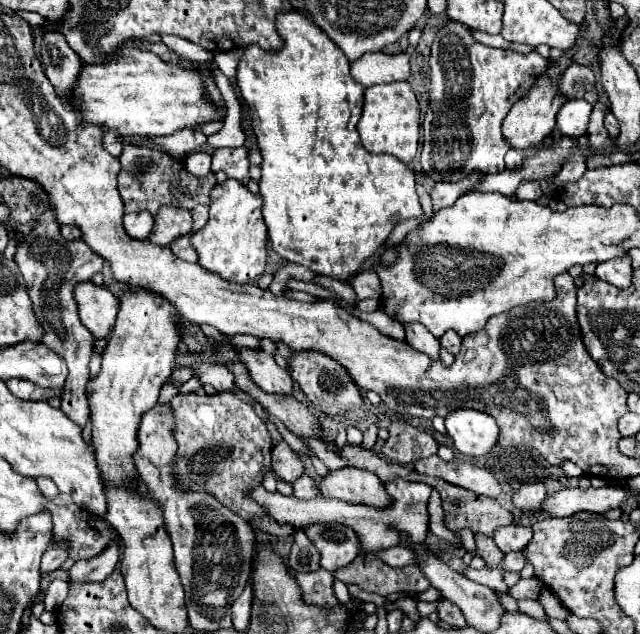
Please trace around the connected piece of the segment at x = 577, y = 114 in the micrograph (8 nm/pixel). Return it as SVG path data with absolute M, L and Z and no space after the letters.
M568 100L558 116L556 116L556 122L558 122L558 130L564 134L564 136L570 136L570 138L578 138L580 134L586 132L588 128L588 118L590 118L590 112L592 112L592 104L586 102L586 100Z

